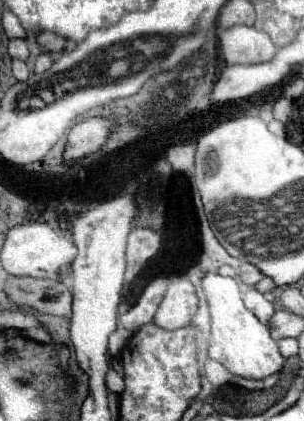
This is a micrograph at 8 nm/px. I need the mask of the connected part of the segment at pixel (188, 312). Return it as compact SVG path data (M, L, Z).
M174 281L170 283L154 315L154 325L168 331L188 327L196 309L198 309L198 297L194 285L190 281Z

